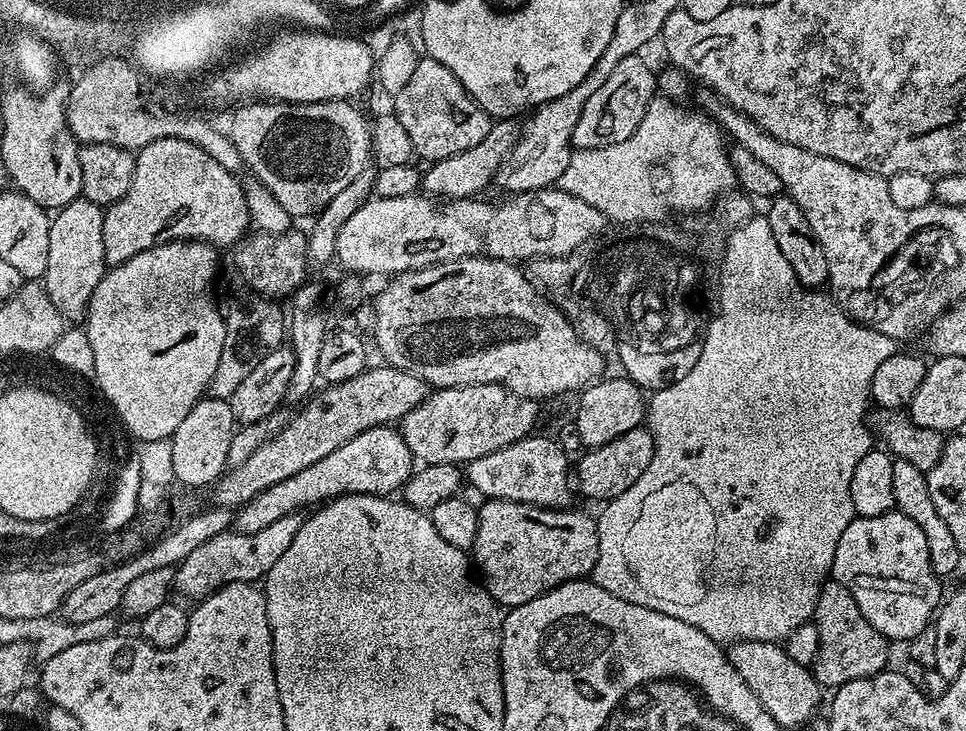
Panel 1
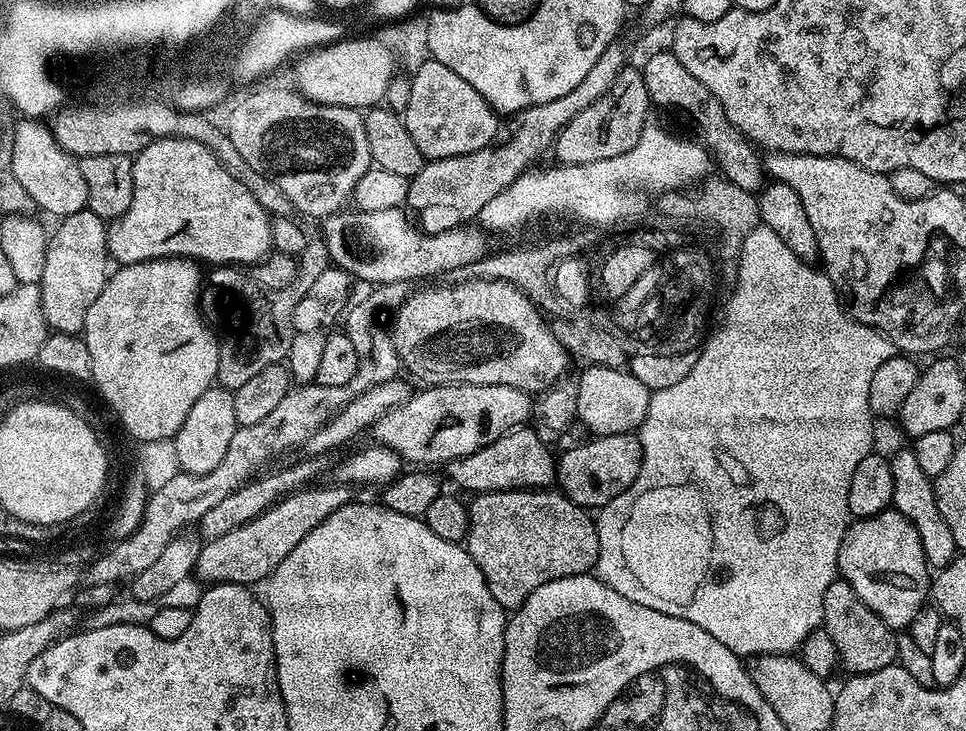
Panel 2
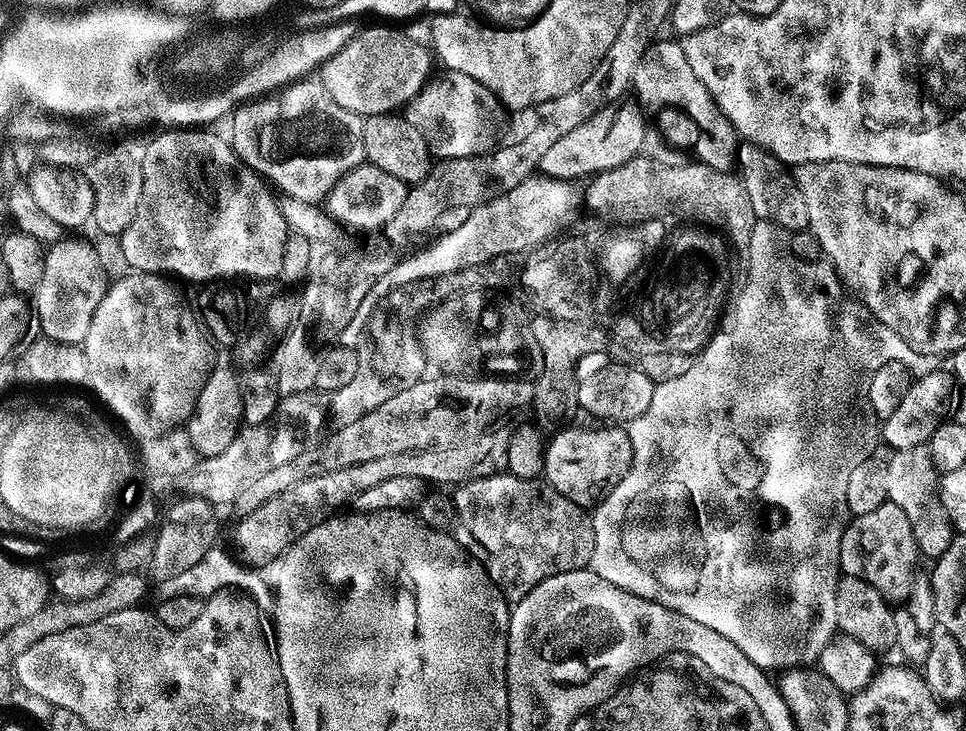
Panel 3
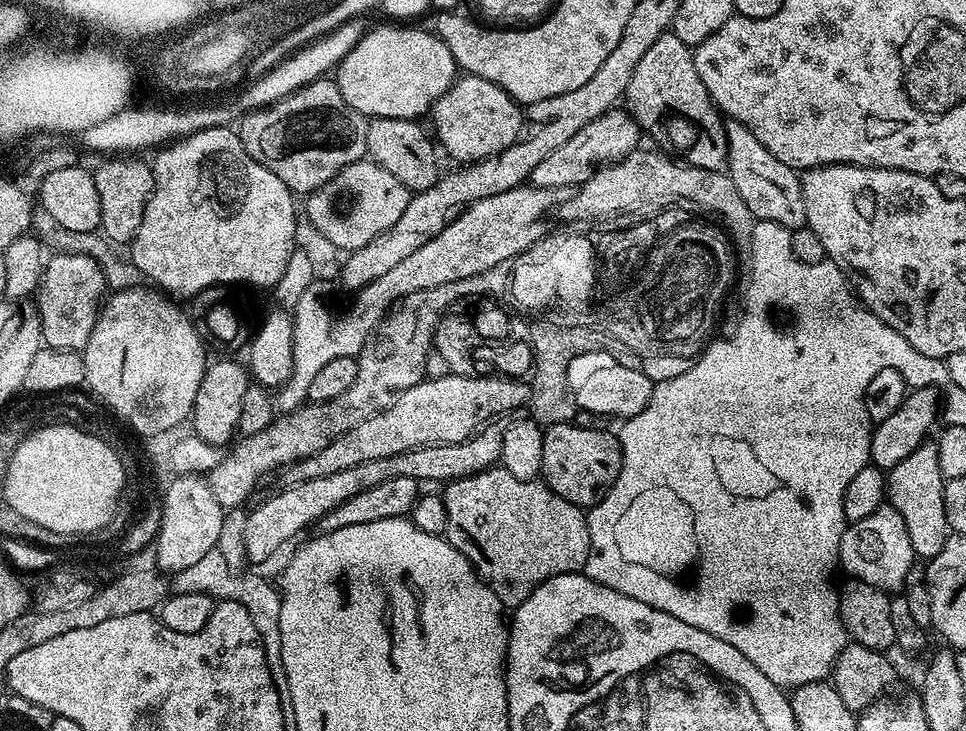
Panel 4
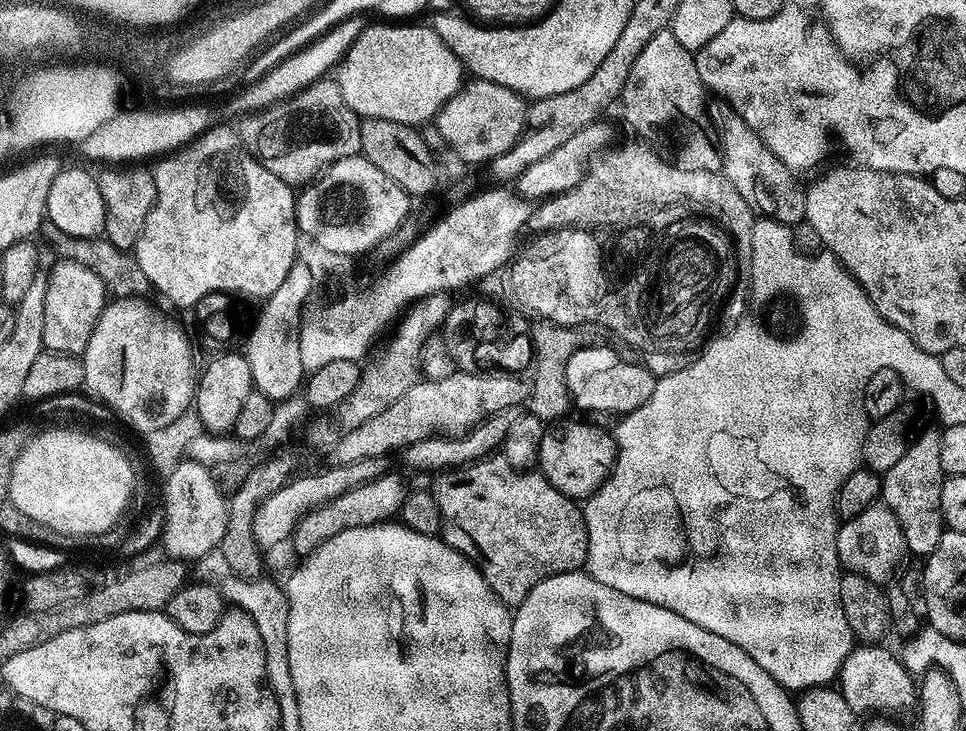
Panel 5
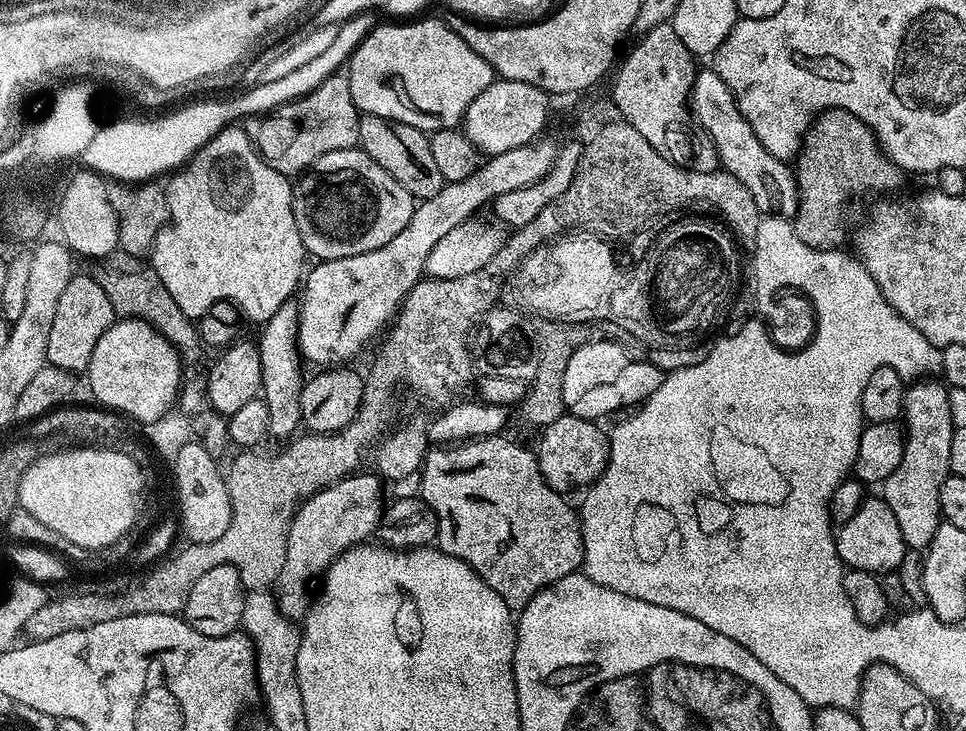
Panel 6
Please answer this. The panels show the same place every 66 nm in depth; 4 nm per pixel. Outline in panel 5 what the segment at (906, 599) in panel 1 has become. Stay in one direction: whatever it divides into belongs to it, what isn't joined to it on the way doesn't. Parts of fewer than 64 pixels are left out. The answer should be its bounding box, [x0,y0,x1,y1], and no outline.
[836,502,906,586]

